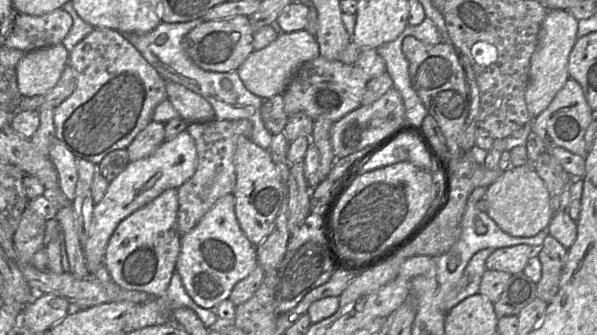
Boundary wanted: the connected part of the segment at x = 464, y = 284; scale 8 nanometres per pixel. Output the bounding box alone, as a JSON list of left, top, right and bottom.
[442,248,495,314]

